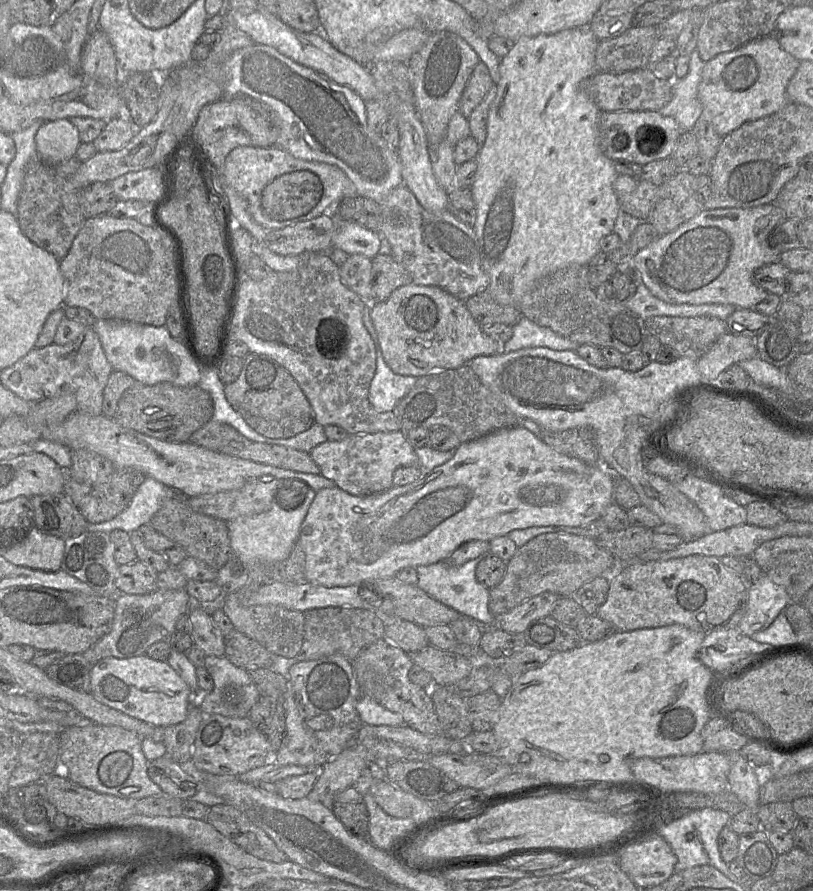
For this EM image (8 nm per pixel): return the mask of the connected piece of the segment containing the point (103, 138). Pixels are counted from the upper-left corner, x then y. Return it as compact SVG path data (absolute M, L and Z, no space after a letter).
M129 117L106 121L100 135L93 141L97 152L116 151L123 148L135 135L137 128Z

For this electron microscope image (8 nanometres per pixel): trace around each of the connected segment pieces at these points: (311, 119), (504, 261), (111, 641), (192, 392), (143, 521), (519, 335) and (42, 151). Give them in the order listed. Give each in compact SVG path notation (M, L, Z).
M254 44L235 51L222 63L190 63L199 75L219 84L223 97L251 97L268 111L278 130L275 147L292 156L337 166L352 181L358 196L381 204L393 189L403 184L398 150L392 149L381 134L368 128L365 101L352 89L282 55L275 48Z
M587 27L572 28L555 34L523 36L517 39L509 53L500 59L497 94L490 105L487 135L476 157L476 179L470 189L476 206L476 222L473 229L479 243L483 268L490 279L486 291L498 304L518 307L522 298L544 277L571 265L589 265L601 251L601 239L614 230L620 212L620 200L613 189L618 173L615 161L608 158L599 146L598 122L602 111L583 89L584 82L597 73L595 56L598 42Z
M185 589L155 590L146 595L117 594L115 613L110 631L83 653L85 660L92 666L103 658L130 658L145 655L154 643L168 640L176 632L178 619L187 615L195 605Z
M138 381L122 394L113 419L121 426L166 442L188 442L191 435L212 419L211 395L199 387L179 387L168 382L145 385Z
M146 476L128 506L113 519L101 523L87 524L87 531L101 531L110 534L114 530L131 533L141 526L150 524L161 506L178 493L153 477Z
M521 317L513 326L512 337L502 345L498 354L509 353L524 348L546 347L556 351L575 351L579 346L551 329L538 326L531 320Z
M69 119L47 121L35 135L39 159L49 166L74 157L80 143L79 132Z

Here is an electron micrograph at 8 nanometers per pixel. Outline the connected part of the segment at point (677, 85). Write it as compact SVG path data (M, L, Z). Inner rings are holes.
M695 49L690 54L688 73L682 79L672 79L673 96L660 112L664 116L676 120L681 132L692 131L703 113L702 104L698 98L698 87L704 62Z

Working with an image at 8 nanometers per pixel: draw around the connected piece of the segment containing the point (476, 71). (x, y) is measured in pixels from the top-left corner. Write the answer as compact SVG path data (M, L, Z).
M480 61L473 69L463 90L458 112L464 117L469 118L493 85L495 84L491 78L489 69Z

